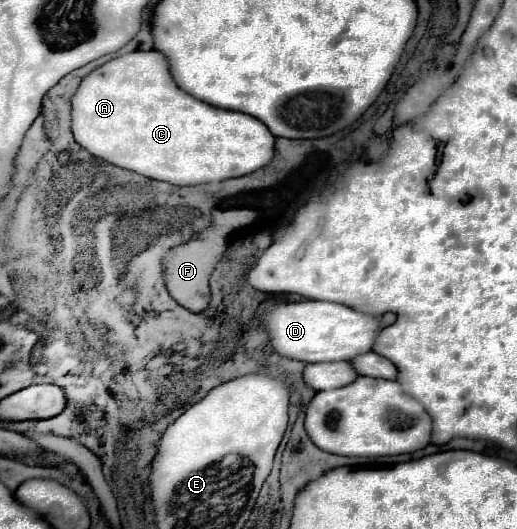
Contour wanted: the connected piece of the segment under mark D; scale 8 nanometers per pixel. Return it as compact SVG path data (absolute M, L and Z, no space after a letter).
M290 302L276 306L268 316L264 316L266 328L270 332L272 346L278 354L296 358L302 362L334 362L352 360L360 354L372 350L374 340L380 334L380 318L362 314L350 306L336 302Z

